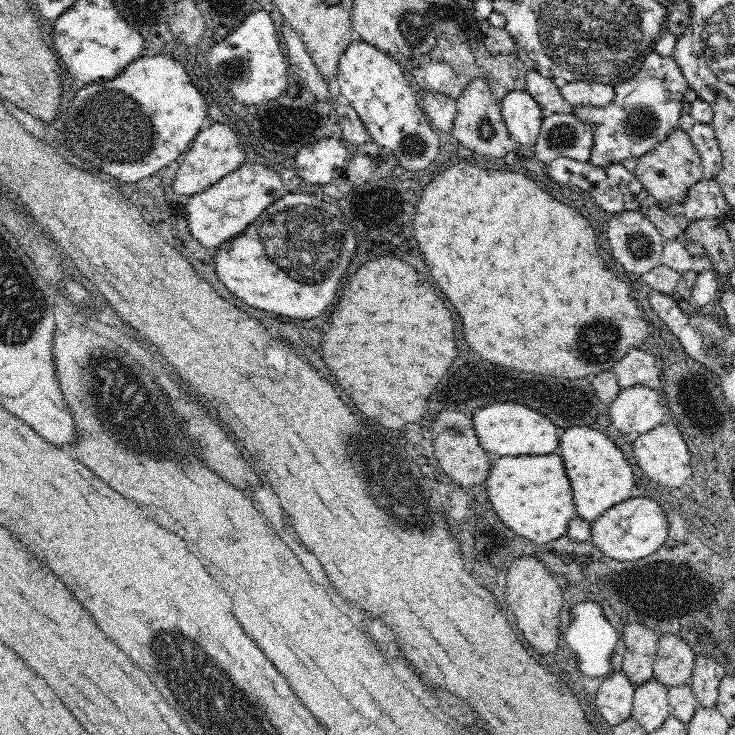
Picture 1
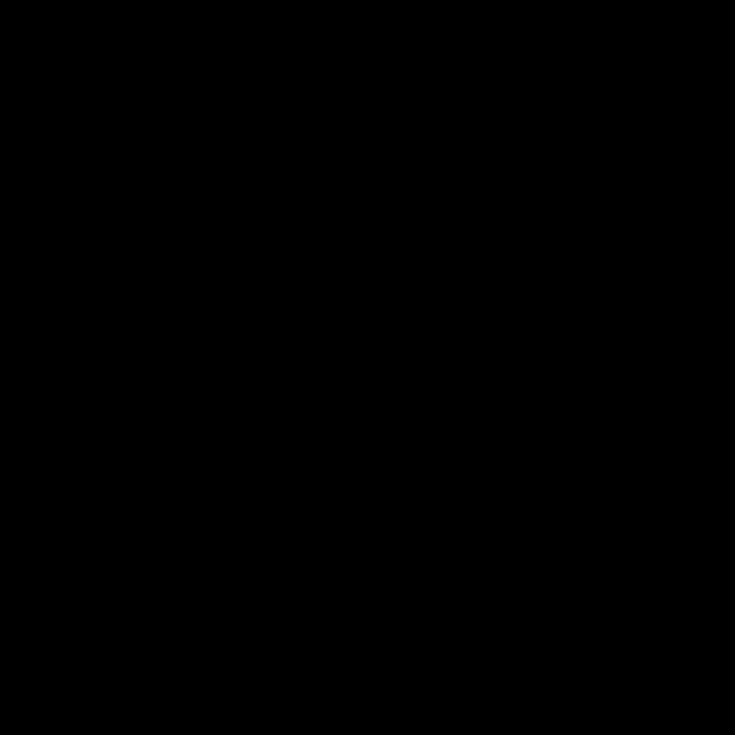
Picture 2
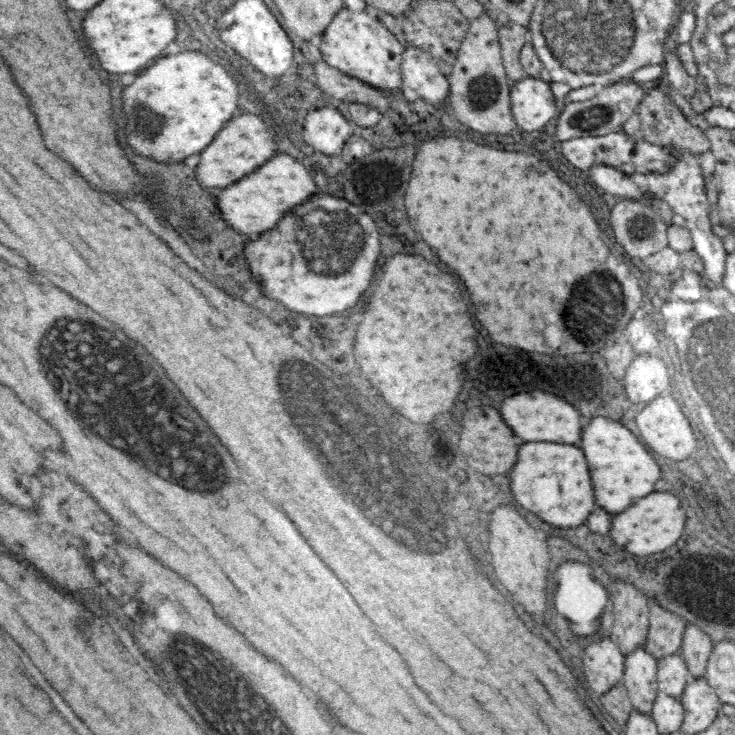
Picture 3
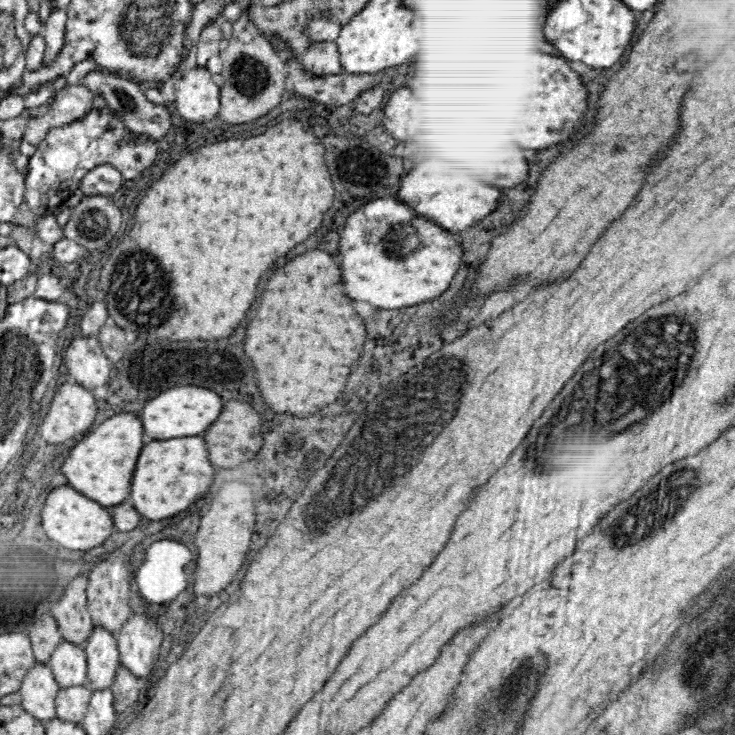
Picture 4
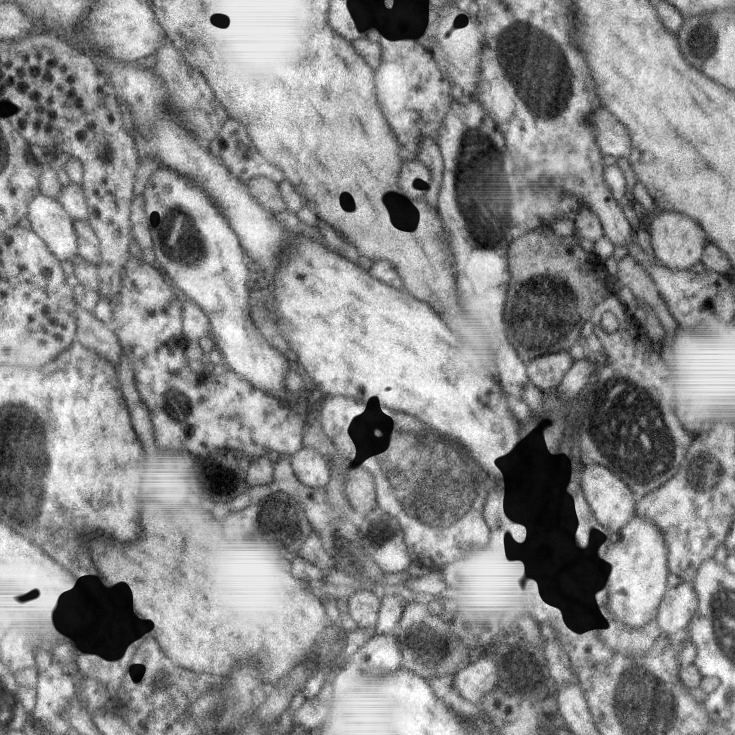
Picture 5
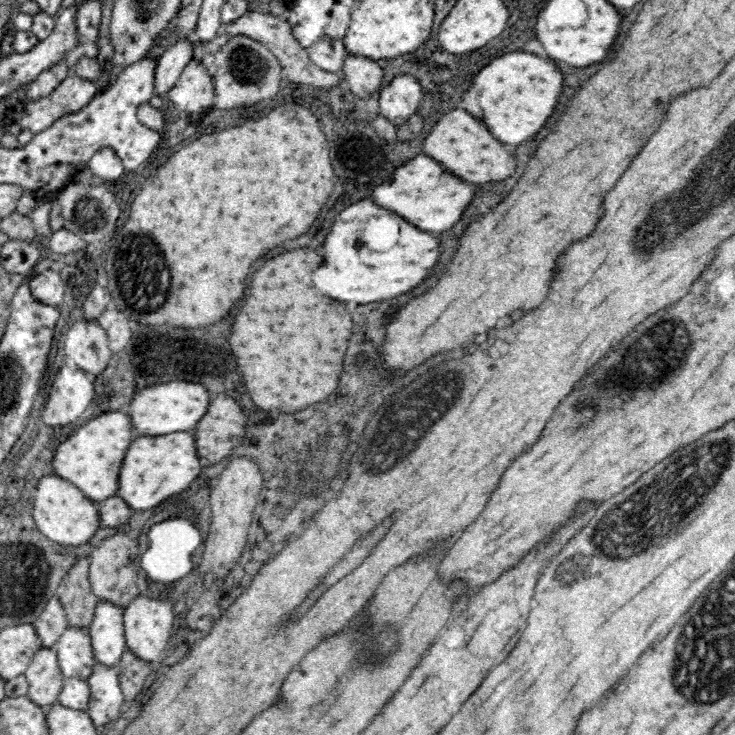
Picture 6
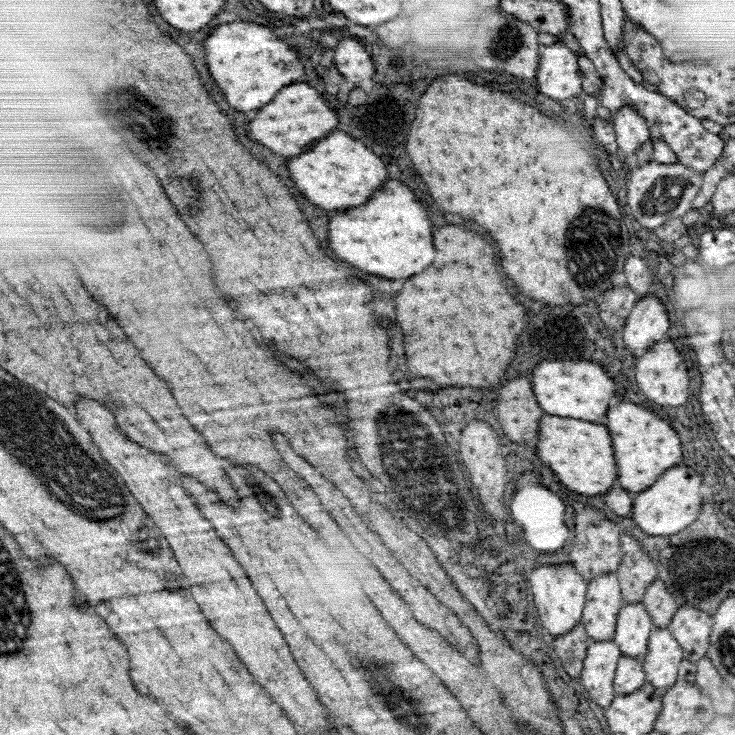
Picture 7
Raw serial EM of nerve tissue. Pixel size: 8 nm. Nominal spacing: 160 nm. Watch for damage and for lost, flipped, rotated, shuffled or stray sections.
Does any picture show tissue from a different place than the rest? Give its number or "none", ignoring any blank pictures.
5

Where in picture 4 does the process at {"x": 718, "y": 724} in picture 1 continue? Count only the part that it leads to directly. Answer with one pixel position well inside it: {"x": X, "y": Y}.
{"x": 37, "y": 695}

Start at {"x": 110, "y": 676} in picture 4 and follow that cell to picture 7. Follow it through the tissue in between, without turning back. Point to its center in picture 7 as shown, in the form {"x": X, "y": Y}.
{"x": 603, "y": 600}

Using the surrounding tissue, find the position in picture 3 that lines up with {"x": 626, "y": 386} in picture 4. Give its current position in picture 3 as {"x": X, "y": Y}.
{"x": 108, "y": 386}

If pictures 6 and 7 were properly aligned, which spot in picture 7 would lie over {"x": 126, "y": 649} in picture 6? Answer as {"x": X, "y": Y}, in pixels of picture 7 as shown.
{"x": 586, "y": 641}

